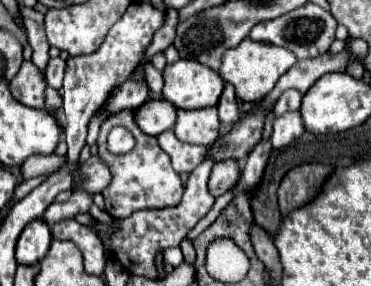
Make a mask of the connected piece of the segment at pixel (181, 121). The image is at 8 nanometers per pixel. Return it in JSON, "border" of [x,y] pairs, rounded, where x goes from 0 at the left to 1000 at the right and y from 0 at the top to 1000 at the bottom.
{"border":[[[477,385],[477,434],[466,448],[488,497],[563,510],[590,483],[590,406],[574,385]]]}

